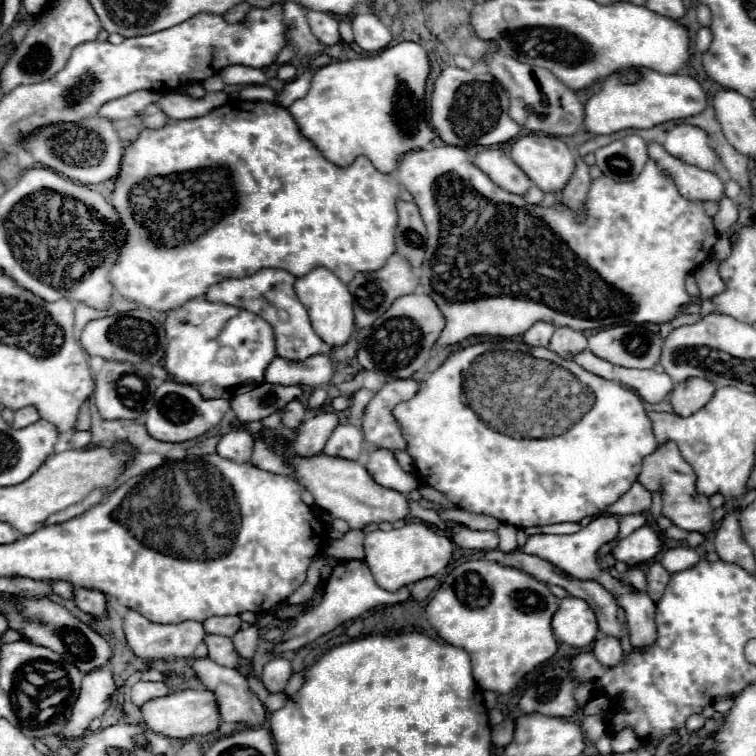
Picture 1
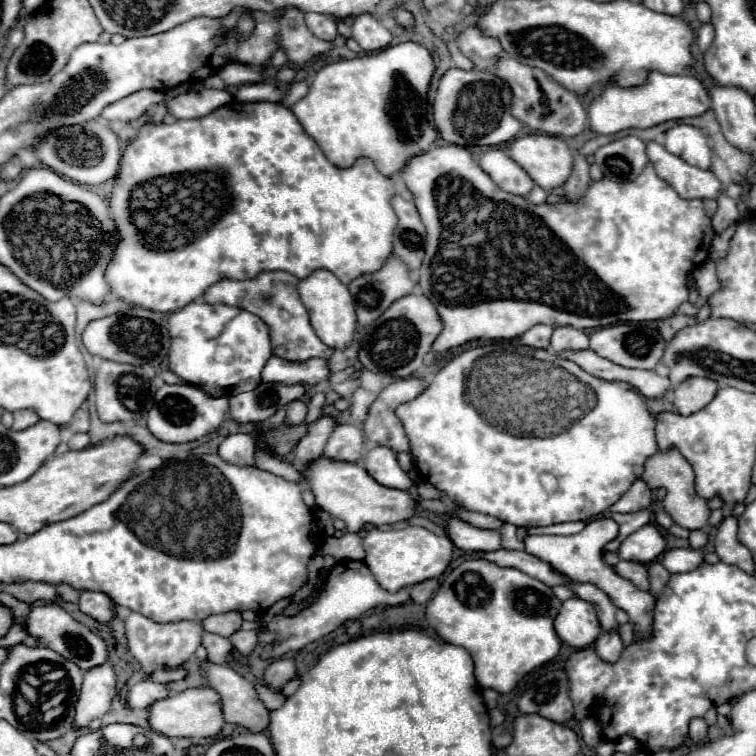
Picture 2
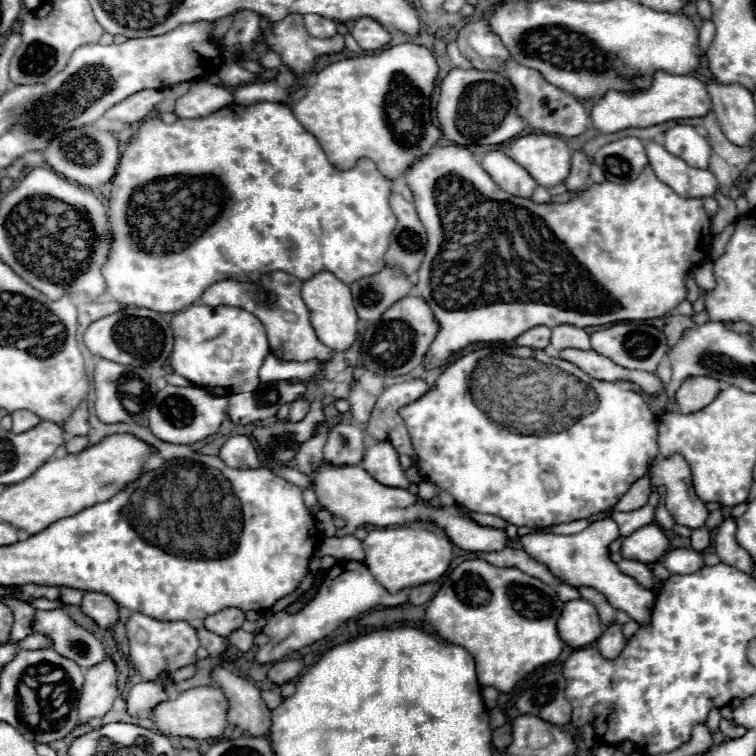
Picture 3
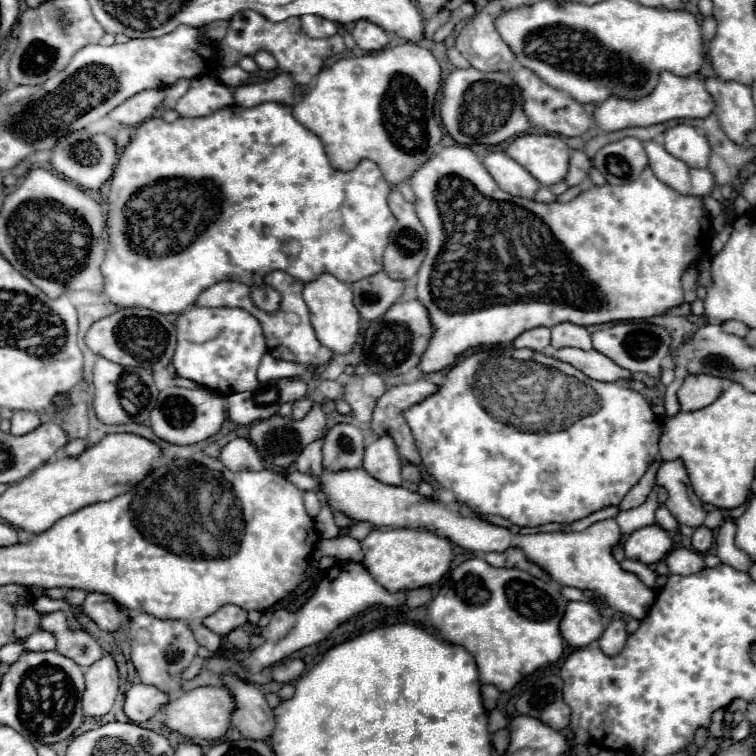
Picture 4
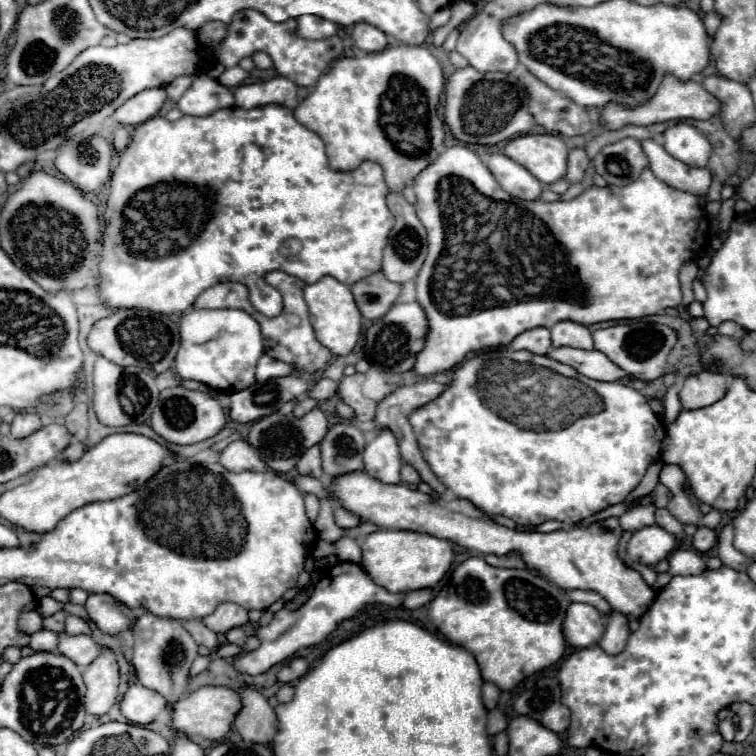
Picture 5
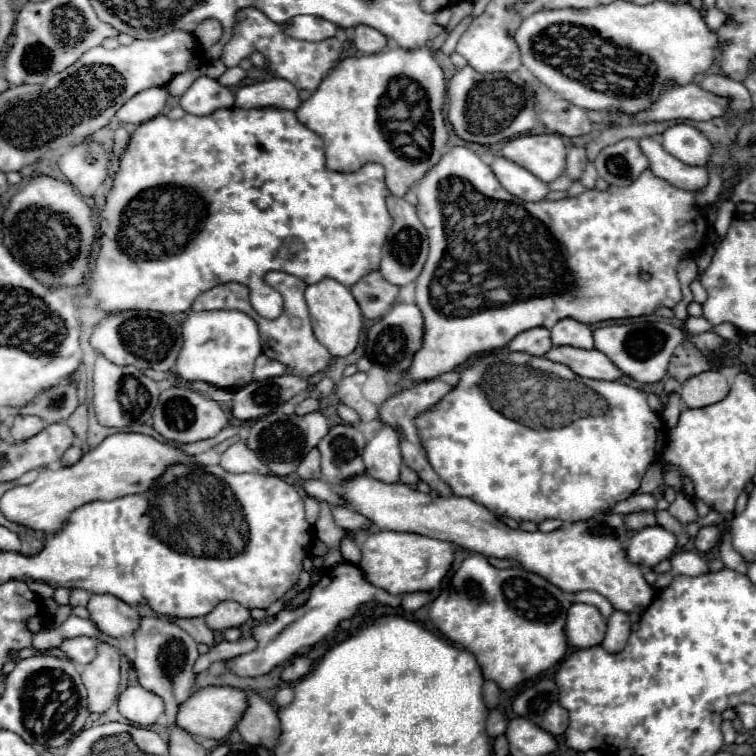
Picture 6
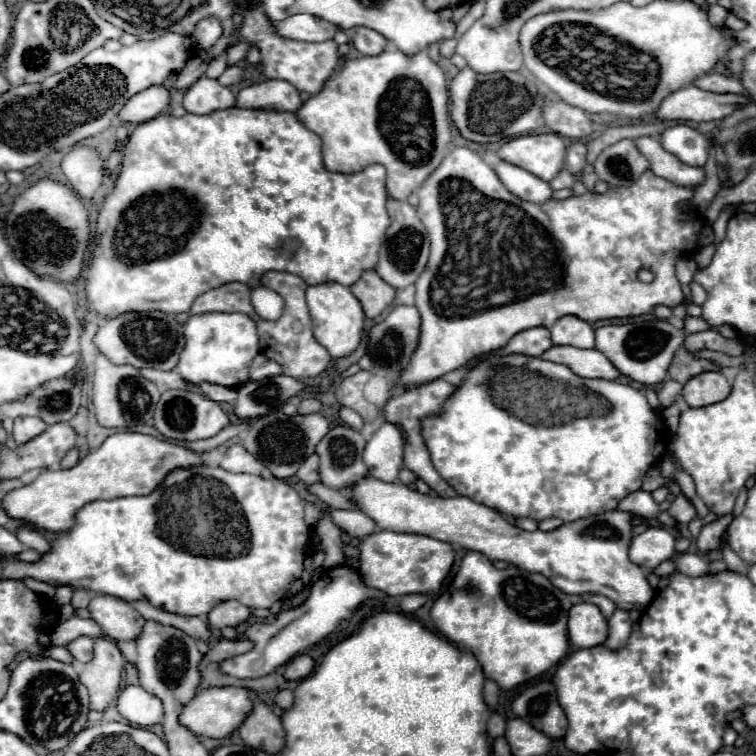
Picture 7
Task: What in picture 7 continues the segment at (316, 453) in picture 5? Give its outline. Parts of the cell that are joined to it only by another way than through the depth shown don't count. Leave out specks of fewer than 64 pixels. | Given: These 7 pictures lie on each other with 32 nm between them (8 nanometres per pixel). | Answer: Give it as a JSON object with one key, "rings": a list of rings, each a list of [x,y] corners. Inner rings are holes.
{"rings":[[[312,454],[302,466],[300,466],[300,472],[296,474],[300,482],[304,482],[306,486],[318,482],[318,456]]]}

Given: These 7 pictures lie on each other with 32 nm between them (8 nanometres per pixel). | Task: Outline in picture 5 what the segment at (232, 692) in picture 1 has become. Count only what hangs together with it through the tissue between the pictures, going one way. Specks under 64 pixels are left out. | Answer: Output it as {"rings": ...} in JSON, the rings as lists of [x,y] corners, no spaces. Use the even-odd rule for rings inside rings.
{"rings":[[[238,688],[244,708],[236,716],[234,728],[250,744],[272,744],[278,732],[274,708],[256,688]]]}

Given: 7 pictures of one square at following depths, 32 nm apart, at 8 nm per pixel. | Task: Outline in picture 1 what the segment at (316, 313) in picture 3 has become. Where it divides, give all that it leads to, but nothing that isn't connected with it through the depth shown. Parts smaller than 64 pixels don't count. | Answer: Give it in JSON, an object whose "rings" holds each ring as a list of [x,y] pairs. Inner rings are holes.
{"rings":[[[314,268],[312,272],[308,272],[308,276],[298,278],[294,288],[300,302],[310,314],[314,332],[332,348],[344,346],[354,332],[354,308],[352,308],[352,296],[348,292],[348,286],[340,282],[328,268]]]}

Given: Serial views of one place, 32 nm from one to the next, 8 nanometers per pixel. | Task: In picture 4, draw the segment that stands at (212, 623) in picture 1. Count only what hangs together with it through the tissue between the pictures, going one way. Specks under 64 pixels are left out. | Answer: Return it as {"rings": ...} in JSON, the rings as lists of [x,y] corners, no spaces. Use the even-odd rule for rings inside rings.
{"rings":[[[226,604],[226,606],[218,608],[214,614],[208,616],[204,620],[204,626],[210,628],[212,632],[220,634],[220,636],[226,636],[230,630],[240,628],[246,622],[248,622],[246,610],[242,610],[240,606],[234,606],[234,604]]]}

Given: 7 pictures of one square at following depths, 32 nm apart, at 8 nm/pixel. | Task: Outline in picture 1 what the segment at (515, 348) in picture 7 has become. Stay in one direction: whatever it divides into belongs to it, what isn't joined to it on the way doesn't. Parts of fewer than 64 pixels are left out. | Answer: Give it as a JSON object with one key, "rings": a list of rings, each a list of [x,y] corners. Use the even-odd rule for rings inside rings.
{"rings":[[[536,322],[524,336],[522,336],[522,342],[528,344],[528,346],[548,346],[550,338],[552,338],[552,332],[556,328],[548,322]]]}

